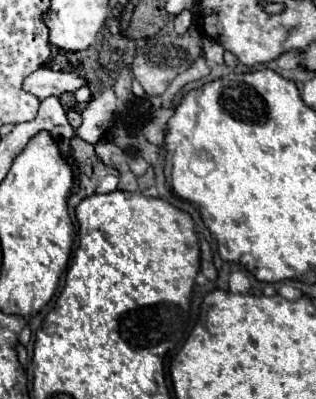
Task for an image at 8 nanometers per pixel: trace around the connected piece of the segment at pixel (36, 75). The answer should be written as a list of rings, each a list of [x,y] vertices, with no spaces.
[[[39,68],[25,80],[25,88],[39,100],[49,96],[61,96],[63,92],[75,92],[81,86],[89,86],[89,80],[85,80],[83,74],[53,72],[51,68]]]

